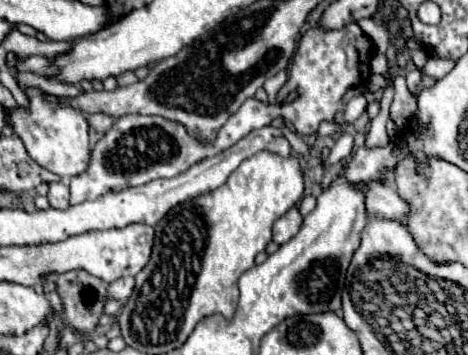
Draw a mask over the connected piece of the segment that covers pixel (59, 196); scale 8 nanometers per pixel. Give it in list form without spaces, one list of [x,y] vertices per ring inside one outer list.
[[[52,181],[48,183],[48,201],[50,201],[50,207],[54,209],[68,209],[68,185],[64,181]]]

